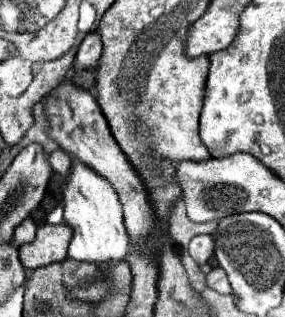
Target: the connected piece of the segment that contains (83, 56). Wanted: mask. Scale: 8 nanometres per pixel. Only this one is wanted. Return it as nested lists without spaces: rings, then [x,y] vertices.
[[[89,32],[79,46],[79,52],[77,52],[77,58],[75,58],[75,70],[95,68],[99,64],[101,50],[103,50],[101,36],[97,32]]]

